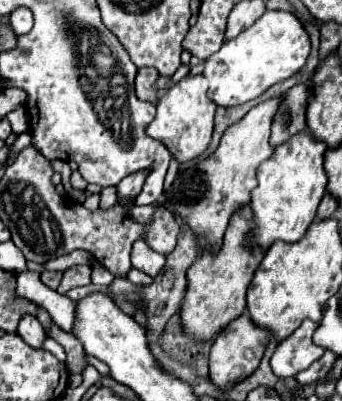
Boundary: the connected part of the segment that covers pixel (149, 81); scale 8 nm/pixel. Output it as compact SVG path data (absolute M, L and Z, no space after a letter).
M139 67L137 77L135 77L135 93L139 99L157 103L157 89L153 87L157 77L159 77L159 71L155 71L151 67Z

